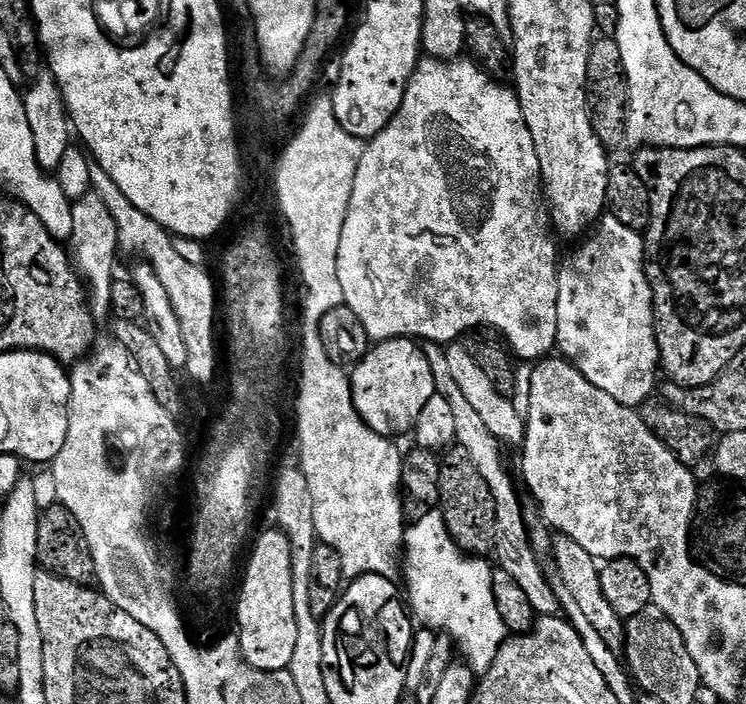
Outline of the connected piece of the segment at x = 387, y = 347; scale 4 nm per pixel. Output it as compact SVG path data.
M411 338L379 341L351 369L350 379L354 410L374 434L389 438L409 435L430 398L438 394L423 347Z

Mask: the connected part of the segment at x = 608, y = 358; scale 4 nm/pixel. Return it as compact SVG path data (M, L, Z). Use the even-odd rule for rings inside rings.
M608 214L603 217L602 222L595 225L594 231L584 242L585 244L577 252L570 253L565 260L563 257L558 264L560 273L558 274L558 334L556 335L556 348L559 355L576 367L590 383L598 386L598 390L606 390L606 394L610 394L610 398L622 402L628 408L639 409L640 405L655 393L652 391L656 388L656 368L658 372L658 365L660 364L660 351L656 345L656 311L652 309L652 287L648 281L646 271L646 240L641 233L635 232L630 226L622 226L622 222L618 222L618 218Z

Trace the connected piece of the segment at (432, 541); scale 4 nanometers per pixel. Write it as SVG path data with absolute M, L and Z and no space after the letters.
M438 508L405 529L402 550L404 592L415 621L453 637L459 647L460 644L464 647L472 671L487 672L509 635L498 606L494 606L493 565L483 557L460 551L446 530L445 518Z

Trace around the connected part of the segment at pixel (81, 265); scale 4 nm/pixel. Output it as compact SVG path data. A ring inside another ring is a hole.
M93 191L73 201L71 214L73 215L73 229L68 242L72 260L77 273L87 284L93 317L100 321L112 312L112 285L116 278L114 266L116 256L118 257L120 252L117 227L110 210L102 202L102 198Z

